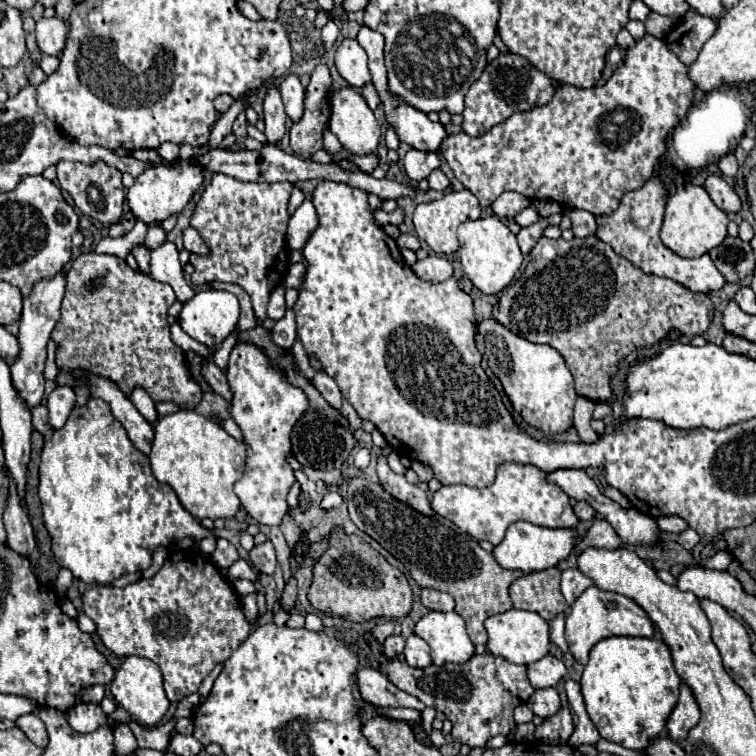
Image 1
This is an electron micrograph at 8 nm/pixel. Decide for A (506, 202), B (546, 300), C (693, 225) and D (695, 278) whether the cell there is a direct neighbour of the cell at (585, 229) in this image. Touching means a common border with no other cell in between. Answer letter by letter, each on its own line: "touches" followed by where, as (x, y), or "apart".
A: apart
B: touches (585, 237)
C: apart
D: touches (596, 225)

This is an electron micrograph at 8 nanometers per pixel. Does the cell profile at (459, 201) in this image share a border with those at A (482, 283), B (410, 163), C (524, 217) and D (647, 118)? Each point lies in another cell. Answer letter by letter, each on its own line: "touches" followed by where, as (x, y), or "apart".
A: touches (457, 230)
B: apart
C: apart
D: touches (473, 195)

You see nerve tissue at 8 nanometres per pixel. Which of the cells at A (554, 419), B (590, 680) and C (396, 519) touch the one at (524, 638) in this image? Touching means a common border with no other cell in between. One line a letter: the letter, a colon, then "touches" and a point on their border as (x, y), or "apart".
A: apart
B: apart
C: touches (489, 617)

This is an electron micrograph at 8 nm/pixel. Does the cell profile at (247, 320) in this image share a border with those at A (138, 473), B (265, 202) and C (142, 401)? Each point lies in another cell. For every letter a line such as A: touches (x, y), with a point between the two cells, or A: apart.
A: apart
B: touches (245, 291)
C: apart

